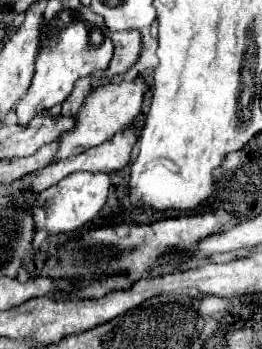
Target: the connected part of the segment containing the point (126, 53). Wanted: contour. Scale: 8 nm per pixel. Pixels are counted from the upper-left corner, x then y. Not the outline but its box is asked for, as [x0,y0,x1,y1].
[92,30,142,88]

